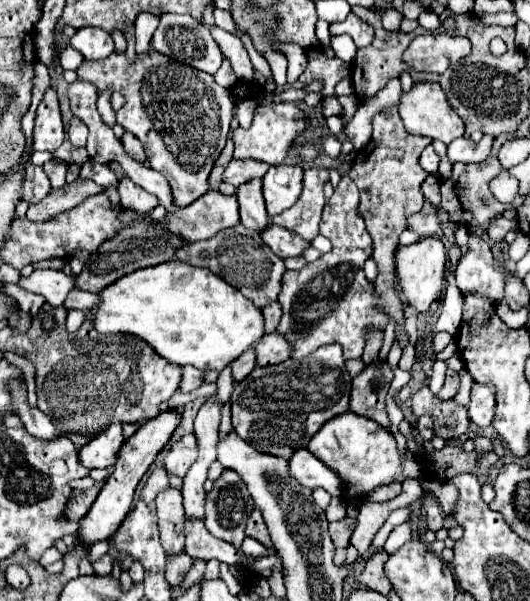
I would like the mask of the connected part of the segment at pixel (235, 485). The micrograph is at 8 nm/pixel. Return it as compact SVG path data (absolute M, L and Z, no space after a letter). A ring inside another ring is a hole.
M224 471L220 479L214 481L214 489L206 497L206 527L208 531L232 543L240 549L244 535L244 523L252 513L254 503L248 495L244 483L232 471Z

